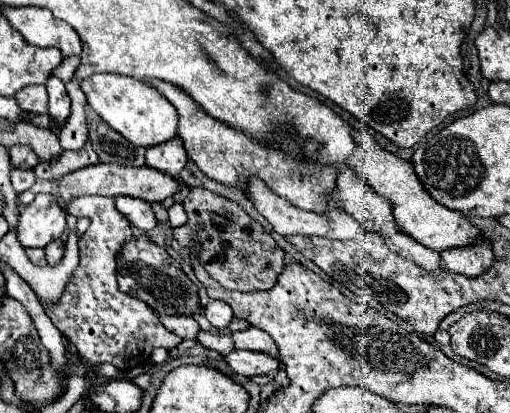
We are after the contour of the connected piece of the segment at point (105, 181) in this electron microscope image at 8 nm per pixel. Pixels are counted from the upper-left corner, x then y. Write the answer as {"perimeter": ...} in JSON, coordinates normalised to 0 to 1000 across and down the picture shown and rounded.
{"perimeter":[[[194,395],[194,400],[175,400],[151,414],[131,419],[120,438],[116,438],[116,467],[124,477],[124,487],[131,492],[143,477],[155,472],[206,472],[206,477],[233,477],[233,472],[249,472],[249,477],[273,477],[288,492],[316,492],[327,477],[339,477],[347,462],[355,458],[351,433],[331,429],[320,414],[308,414],[300,404],[233,404],[222,395]]]}

